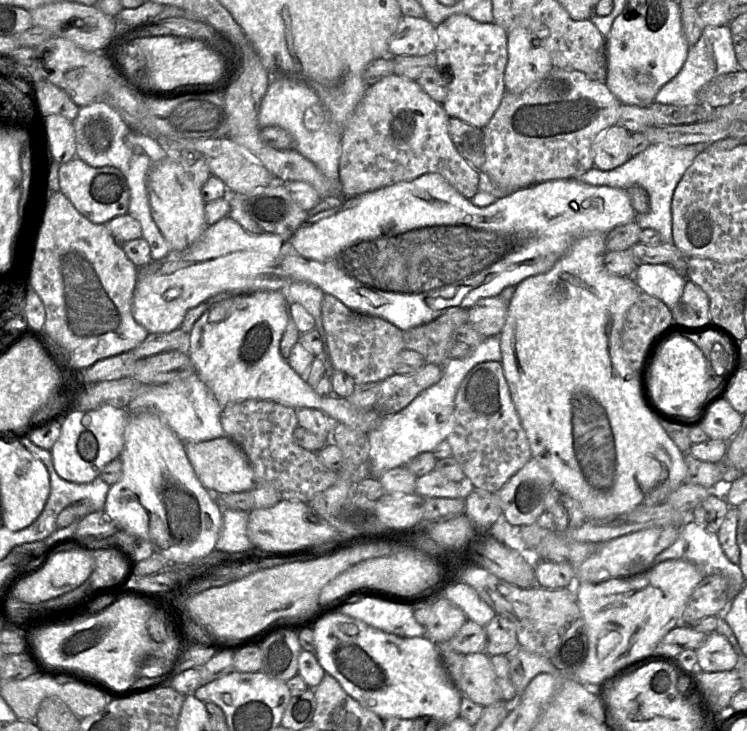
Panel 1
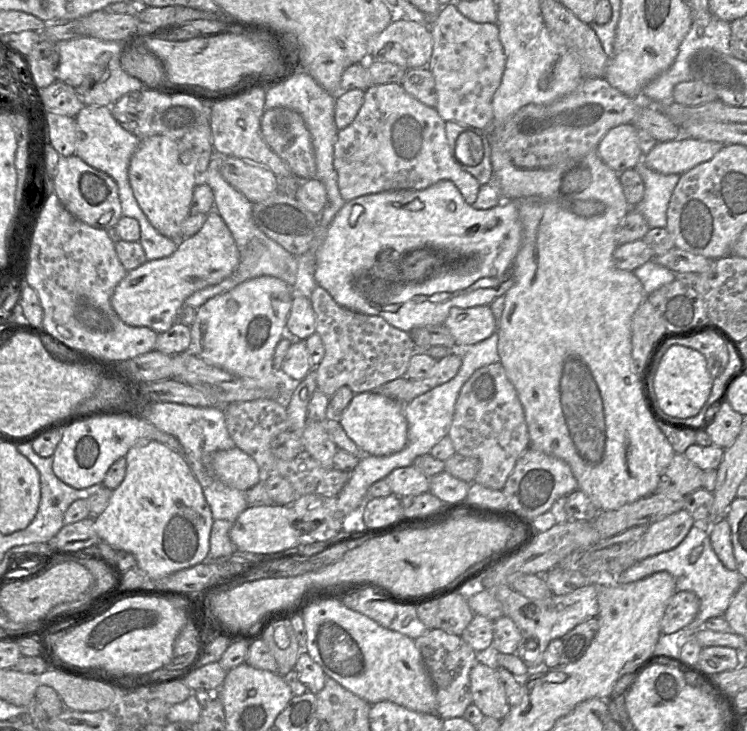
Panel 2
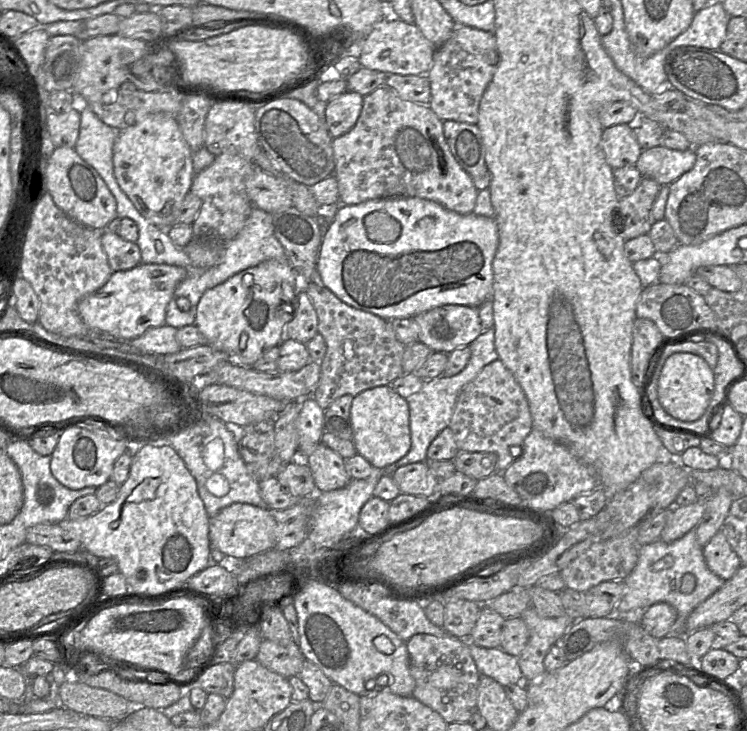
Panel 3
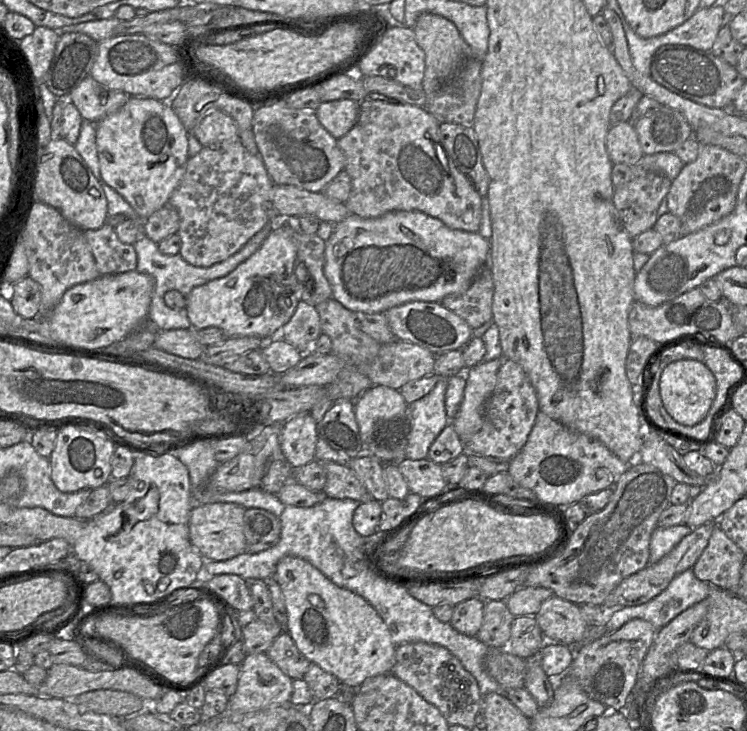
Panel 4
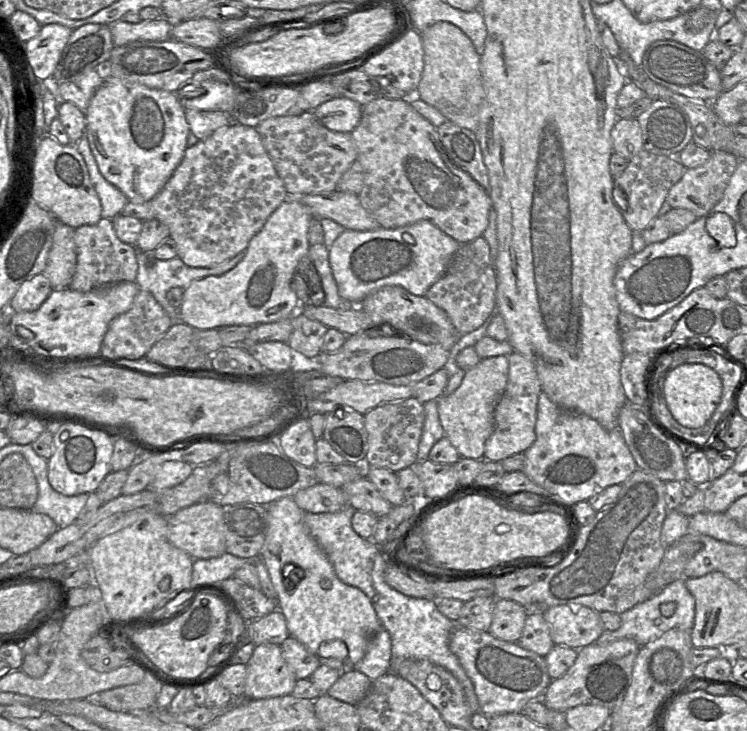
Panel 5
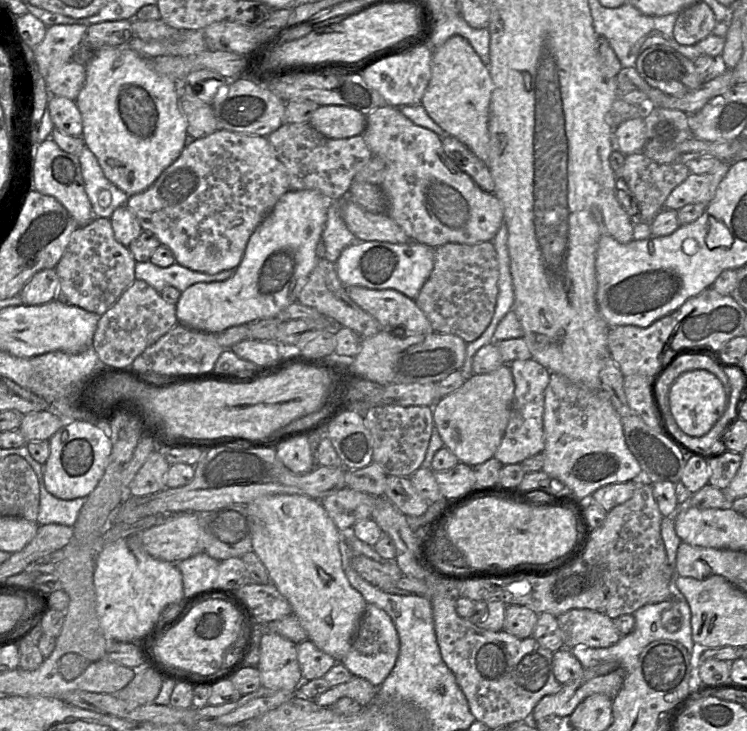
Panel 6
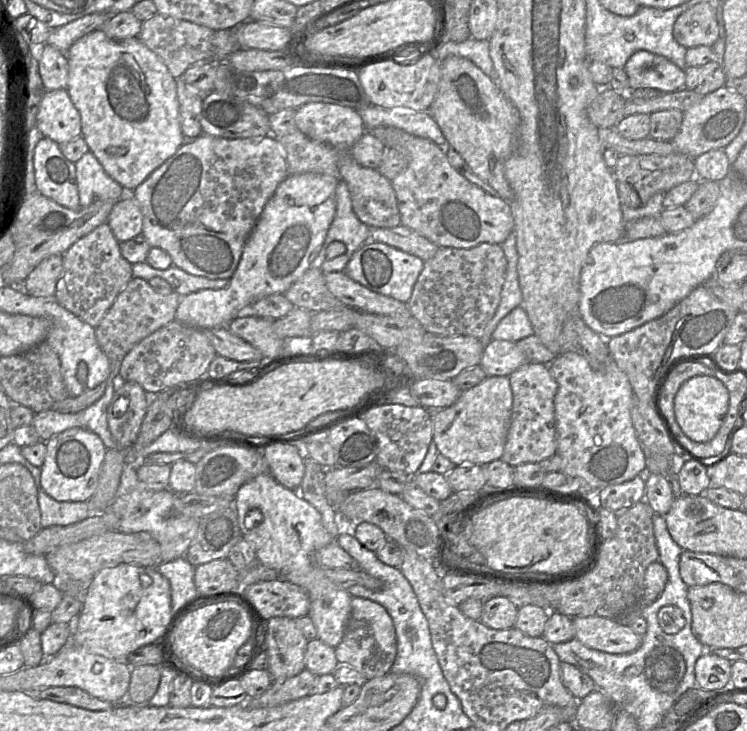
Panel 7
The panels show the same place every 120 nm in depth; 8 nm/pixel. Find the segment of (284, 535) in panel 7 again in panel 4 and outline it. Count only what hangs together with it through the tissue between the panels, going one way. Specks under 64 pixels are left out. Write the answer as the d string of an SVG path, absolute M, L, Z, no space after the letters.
M286 556L277 564L274 578L282 591L288 614L287 631L300 652L312 663L335 675L342 684L359 688L365 679L390 673L395 664L397 646L375 608L360 595L340 587L308 561Z

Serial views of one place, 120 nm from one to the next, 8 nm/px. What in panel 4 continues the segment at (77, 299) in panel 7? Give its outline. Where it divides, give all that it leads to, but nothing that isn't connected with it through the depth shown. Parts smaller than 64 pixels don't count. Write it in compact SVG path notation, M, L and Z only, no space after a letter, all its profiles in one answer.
M105 223L98 229L83 231L100 276L136 270L133 244L122 243L115 229Z

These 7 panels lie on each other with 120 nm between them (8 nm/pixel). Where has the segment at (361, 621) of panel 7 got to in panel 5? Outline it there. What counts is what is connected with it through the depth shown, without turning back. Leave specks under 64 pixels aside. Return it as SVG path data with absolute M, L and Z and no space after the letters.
M381 626L371 638L364 657L353 670L367 675L371 680L391 671L392 641L389 632Z

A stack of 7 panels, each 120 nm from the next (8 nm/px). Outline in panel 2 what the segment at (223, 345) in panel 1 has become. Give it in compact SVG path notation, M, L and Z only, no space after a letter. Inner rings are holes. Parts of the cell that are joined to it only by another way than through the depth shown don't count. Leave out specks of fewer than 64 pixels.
M263 275L246 280L198 308L190 326L190 351L233 375L257 380L263 389L276 388L284 373L273 369L273 354L283 336L292 301L292 288L277 277ZM376 391L356 393L342 412L340 424L349 438L368 455L390 455L401 451L407 443L408 424L403 404Z

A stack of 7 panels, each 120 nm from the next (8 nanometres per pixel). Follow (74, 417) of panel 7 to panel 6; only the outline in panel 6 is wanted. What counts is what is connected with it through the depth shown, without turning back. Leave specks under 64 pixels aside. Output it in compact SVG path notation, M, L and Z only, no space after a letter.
M38 411L24 415L19 430L27 442L45 441L63 426L60 416L50 411Z

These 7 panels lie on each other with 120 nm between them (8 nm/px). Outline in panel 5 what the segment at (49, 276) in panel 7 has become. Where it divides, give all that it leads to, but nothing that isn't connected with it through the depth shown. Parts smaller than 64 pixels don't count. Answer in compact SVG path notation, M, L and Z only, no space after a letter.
M43 273L33 276L20 285L9 302L9 312L37 310L52 290L53 287L50 281Z

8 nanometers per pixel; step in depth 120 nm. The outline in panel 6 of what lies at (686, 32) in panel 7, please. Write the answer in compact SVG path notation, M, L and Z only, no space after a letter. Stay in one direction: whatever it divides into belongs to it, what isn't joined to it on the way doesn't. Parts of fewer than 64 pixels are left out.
M698 1L678 13L673 34L681 45L696 45L713 33L716 24L713 10Z

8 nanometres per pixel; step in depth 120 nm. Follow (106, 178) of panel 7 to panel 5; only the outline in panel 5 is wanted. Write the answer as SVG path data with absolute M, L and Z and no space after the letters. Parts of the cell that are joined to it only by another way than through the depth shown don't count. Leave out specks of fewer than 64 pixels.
M85 135L75 144L75 146L85 161L90 180L99 197L102 218L113 220L128 203L128 198L102 176Z

